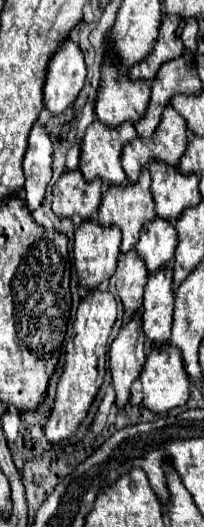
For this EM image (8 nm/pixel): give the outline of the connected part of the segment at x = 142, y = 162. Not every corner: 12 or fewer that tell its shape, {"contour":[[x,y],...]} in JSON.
{"contour":[[164,110],[152,140],[138,136],[120,162],[136,182],[152,160],[174,168],[188,146],[184,120]]}

